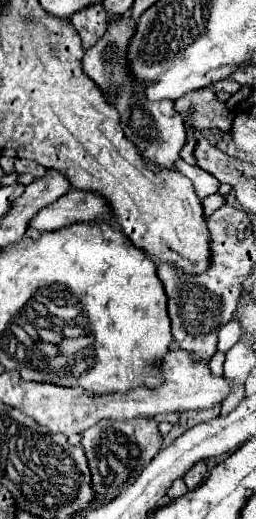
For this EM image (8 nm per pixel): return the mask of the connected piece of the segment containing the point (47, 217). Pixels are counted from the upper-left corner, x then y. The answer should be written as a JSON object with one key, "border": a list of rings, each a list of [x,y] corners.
{"border":[[[71,189],[55,203],[39,209],[39,213],[33,215],[33,219],[29,221],[29,227],[37,231],[53,231],[71,225],[75,221],[95,221],[95,219],[111,219],[107,203],[95,193]]]}

